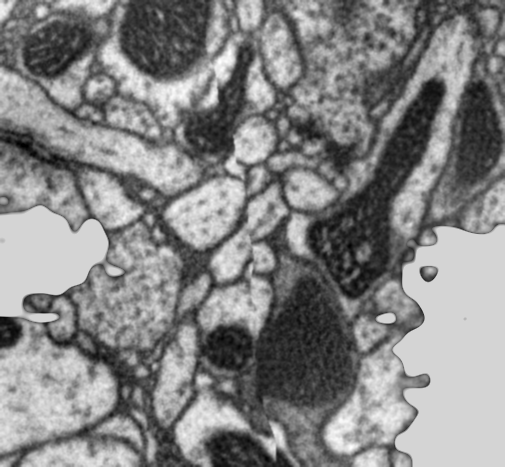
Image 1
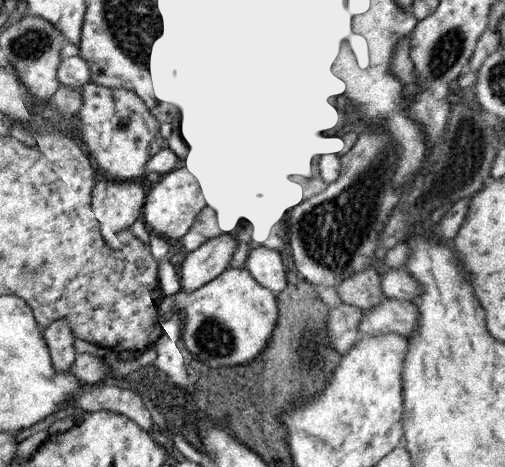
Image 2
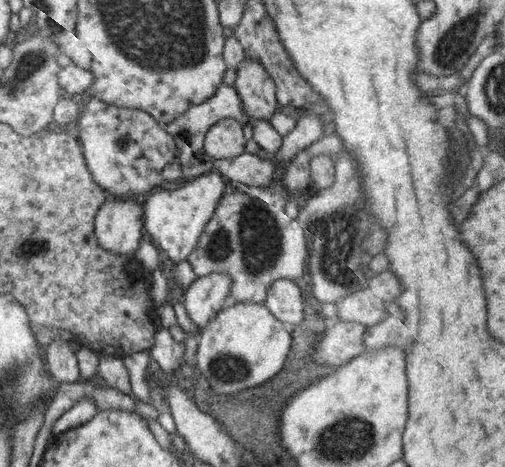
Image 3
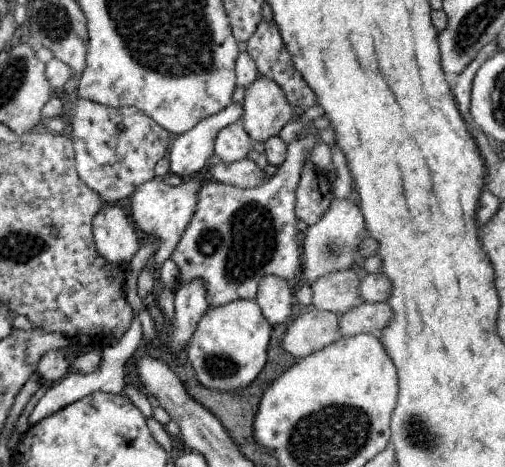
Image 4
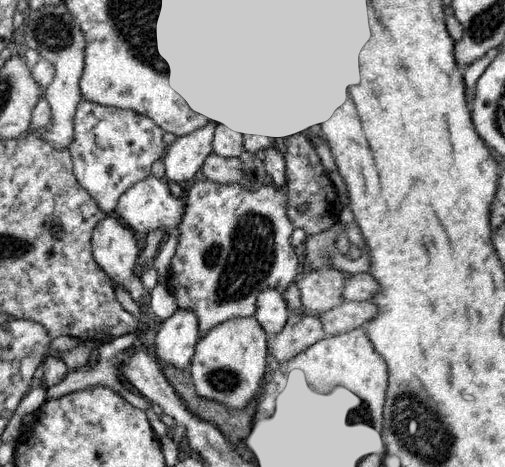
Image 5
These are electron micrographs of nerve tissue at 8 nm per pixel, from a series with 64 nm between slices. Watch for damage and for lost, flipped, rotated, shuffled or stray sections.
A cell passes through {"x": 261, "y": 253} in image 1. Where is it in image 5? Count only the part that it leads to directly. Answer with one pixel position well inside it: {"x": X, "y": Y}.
{"x": 272, "y": 310}

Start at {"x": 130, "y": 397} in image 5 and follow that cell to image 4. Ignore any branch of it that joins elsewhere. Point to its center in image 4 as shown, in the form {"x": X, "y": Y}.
{"x": 111, "y": 378}

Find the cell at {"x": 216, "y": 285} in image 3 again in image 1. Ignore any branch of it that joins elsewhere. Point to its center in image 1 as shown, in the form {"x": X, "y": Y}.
{"x": 254, "y": 222}

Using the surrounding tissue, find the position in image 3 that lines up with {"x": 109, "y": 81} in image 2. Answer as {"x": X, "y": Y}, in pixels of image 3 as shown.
{"x": 121, "y": 92}

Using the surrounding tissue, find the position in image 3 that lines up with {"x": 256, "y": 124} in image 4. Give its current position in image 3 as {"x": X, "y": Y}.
{"x": 244, "y": 116}

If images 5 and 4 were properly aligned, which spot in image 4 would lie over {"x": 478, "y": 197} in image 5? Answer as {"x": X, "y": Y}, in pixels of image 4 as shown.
{"x": 474, "y": 190}

